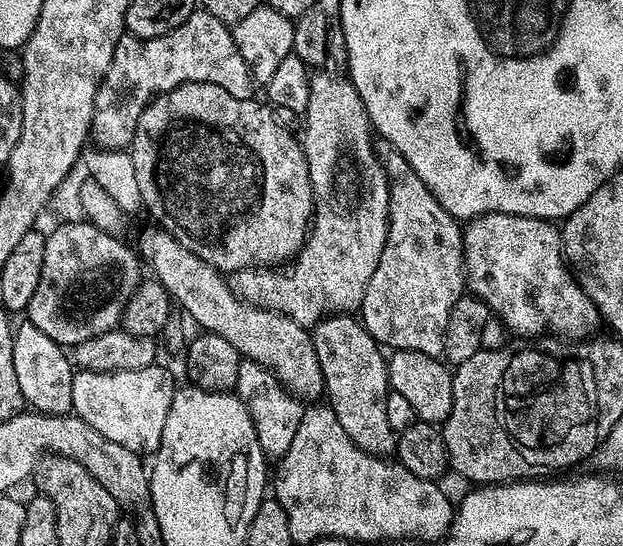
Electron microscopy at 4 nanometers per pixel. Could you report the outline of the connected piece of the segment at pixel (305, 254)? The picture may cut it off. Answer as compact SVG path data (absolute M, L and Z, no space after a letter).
M315 72L310 75L309 81L309 104L305 111L307 127L301 133L301 145L311 177L313 225L303 249L297 255L297 261L290 267L292 270L287 275L277 275L275 279L260 280L257 302L260 307L287 315L299 326L311 328L328 312L343 316L362 307L369 280L373 280L373 272L377 272L387 239L389 178L386 173L383 175L382 168L371 155L370 140L361 131L355 130L359 126L359 117L362 119L365 111L361 96L350 77Z

